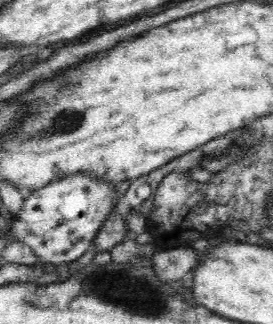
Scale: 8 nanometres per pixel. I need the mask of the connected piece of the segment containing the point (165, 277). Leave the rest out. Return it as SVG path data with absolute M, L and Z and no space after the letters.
M188 245L163 251L157 250L150 260L159 281L165 284L176 284L186 280L189 272L197 267L196 263L199 261L196 255L195 249Z

